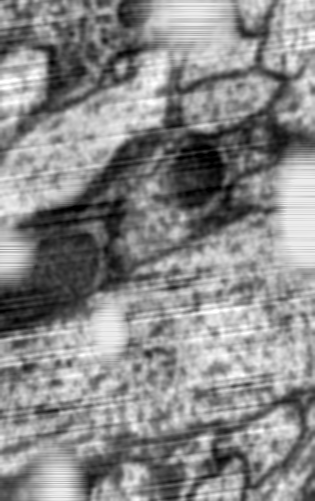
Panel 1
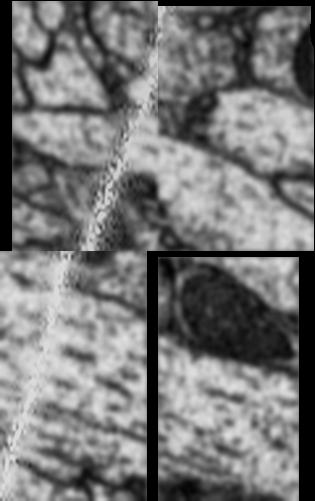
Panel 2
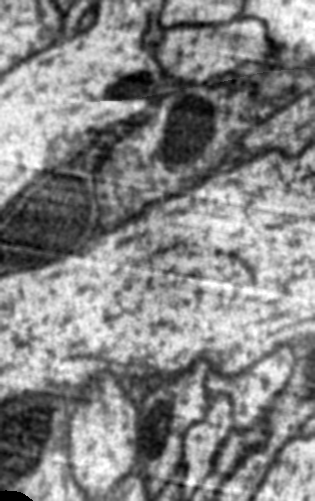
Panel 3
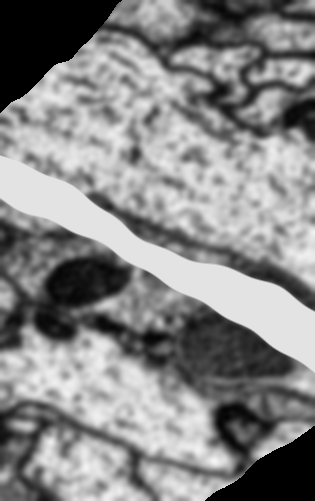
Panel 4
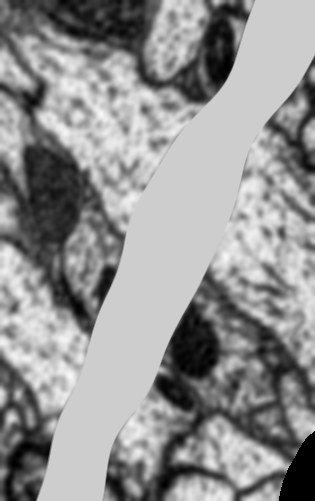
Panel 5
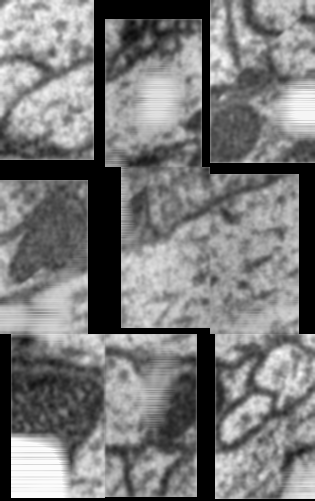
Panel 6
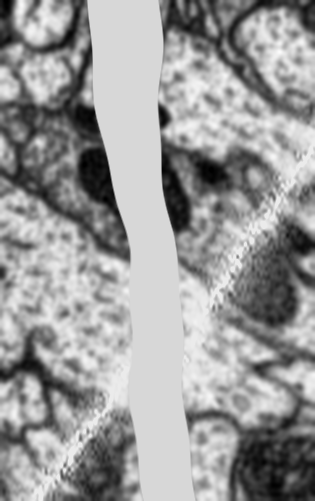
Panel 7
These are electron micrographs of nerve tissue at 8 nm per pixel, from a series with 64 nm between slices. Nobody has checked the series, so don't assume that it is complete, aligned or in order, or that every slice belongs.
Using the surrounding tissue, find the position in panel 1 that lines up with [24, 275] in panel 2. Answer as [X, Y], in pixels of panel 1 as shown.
[269, 234]

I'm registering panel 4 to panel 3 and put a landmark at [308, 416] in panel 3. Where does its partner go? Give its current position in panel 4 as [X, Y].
[215, 3]

